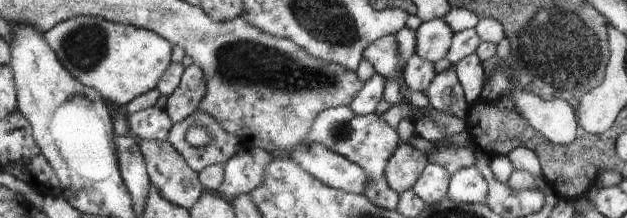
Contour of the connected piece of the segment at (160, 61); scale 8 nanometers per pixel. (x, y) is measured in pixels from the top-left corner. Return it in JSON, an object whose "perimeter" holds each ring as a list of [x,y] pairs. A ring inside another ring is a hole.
{"perimeter":[[[78,16],[60,22],[44,36],[72,76],[119,106],[133,106],[140,96],[155,90],[172,63],[174,44],[164,36],[101,17]]]}

